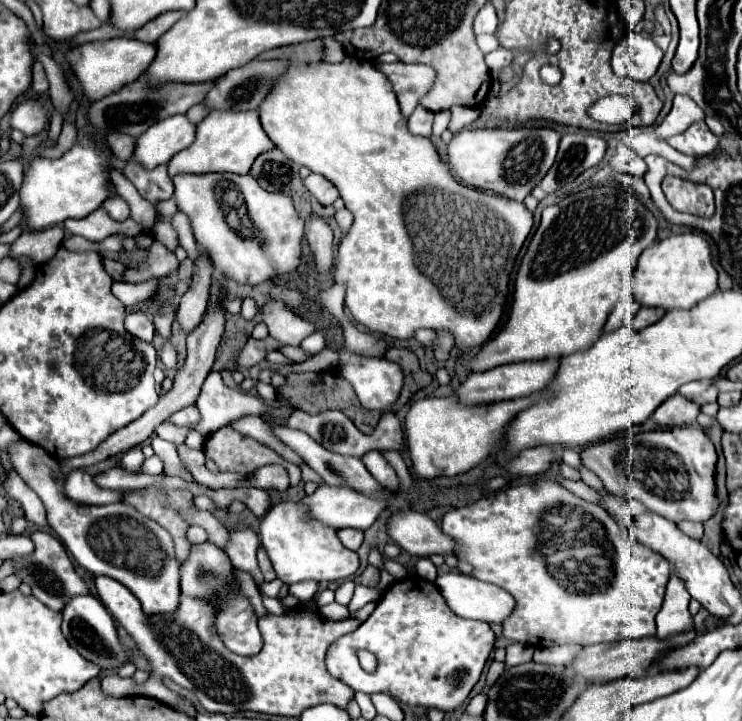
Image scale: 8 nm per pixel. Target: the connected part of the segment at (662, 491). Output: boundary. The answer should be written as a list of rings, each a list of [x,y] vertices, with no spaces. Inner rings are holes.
[[[696,425],[674,427],[674,429],[664,429],[664,431],[638,433],[634,437],[632,437],[632,433],[620,433],[608,441],[586,447],[584,451],[580,451],[580,459],[582,459],[582,465],[586,465],[590,471],[594,471],[602,479],[604,487],[612,495],[636,499],[650,511],[656,511],[658,515],[662,515],[674,523],[678,523],[678,521],[704,523],[706,519],[710,519],[710,515],[716,513],[716,509],[718,509],[718,497],[714,491],[716,451],[714,451],[712,441],[700,427],[696,427]]]

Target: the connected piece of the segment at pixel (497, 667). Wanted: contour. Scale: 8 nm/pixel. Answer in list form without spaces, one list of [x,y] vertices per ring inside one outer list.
[[[493,660],[486,676],[486,683],[483,689],[484,692],[487,692],[488,689],[490,689],[490,687],[497,681],[498,677],[500,677],[500,675],[502,675],[502,673],[504,672],[504,669],[504,662]]]

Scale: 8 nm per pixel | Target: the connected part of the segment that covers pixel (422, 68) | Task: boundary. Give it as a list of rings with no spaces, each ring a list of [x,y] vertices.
[[[398,61],[398,63],[376,63],[374,67],[380,69],[390,79],[400,109],[406,117],[410,117],[412,111],[418,107],[420,99],[428,95],[436,79],[436,71],[430,65],[408,65]]]

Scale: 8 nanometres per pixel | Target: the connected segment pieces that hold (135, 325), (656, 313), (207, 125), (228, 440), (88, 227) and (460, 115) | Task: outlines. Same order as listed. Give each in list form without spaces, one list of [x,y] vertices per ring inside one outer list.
[[[132,311],[126,315],[126,331],[130,335],[136,335],[136,339],[144,339],[146,343],[152,343],[154,337],[154,325],[150,321],[150,317],[146,317],[142,311]]]
[[[642,307],[642,309],[638,311],[638,315],[634,317],[632,327],[634,327],[634,329],[644,329],[644,327],[656,323],[664,313],[666,313],[666,311],[660,309],[660,307]]]
[[[212,111],[204,121],[198,123],[196,141],[174,155],[168,163],[168,173],[174,177],[176,173],[214,173],[214,171],[230,171],[230,173],[248,173],[256,155],[270,151],[274,143],[268,139],[260,125],[258,111]]]
[[[230,425],[214,431],[206,443],[204,443],[204,453],[216,463],[218,471],[232,471],[240,475],[250,475],[258,467],[280,463],[290,475],[290,485],[300,483],[300,469],[280,455],[272,451],[270,447],[254,441],[252,437],[244,437],[238,431],[234,431]]]
[[[102,207],[96,209],[92,215],[84,219],[68,219],[64,221],[64,227],[72,235],[82,235],[92,242],[100,242],[104,236],[114,233],[123,233],[135,236],[142,232],[142,227],[128,218],[124,222],[116,222]]]
[[[454,107],[452,109],[452,121],[450,121],[450,131],[458,133],[460,129],[464,129],[466,125],[470,125],[474,119],[478,119],[478,109],[470,109],[470,107]]]

